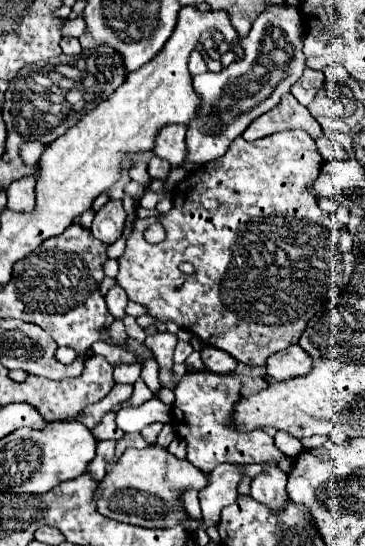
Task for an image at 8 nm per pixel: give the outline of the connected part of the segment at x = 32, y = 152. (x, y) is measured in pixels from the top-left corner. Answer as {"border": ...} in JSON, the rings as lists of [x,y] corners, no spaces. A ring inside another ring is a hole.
{"border":[[[24,142],[22,144],[22,148],[20,148],[20,156],[22,156],[22,162],[26,164],[26,166],[34,166],[36,162],[38,162],[38,158],[42,156],[42,152],[44,152],[44,144],[42,142]]]}

